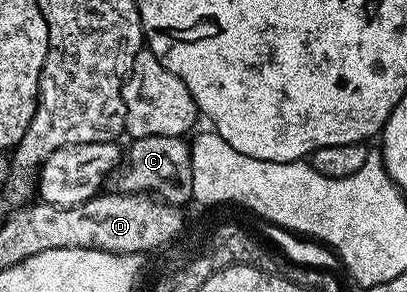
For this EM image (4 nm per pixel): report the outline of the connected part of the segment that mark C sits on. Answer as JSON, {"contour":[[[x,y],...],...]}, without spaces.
{"contour":[[[152,135],[133,138],[130,144],[132,145],[126,149],[121,169],[115,172],[112,179],[116,183],[114,187],[117,192],[153,195],[167,205],[175,207],[182,207],[185,206],[184,203],[191,202],[193,189],[191,155],[189,142],[185,138]]]}

